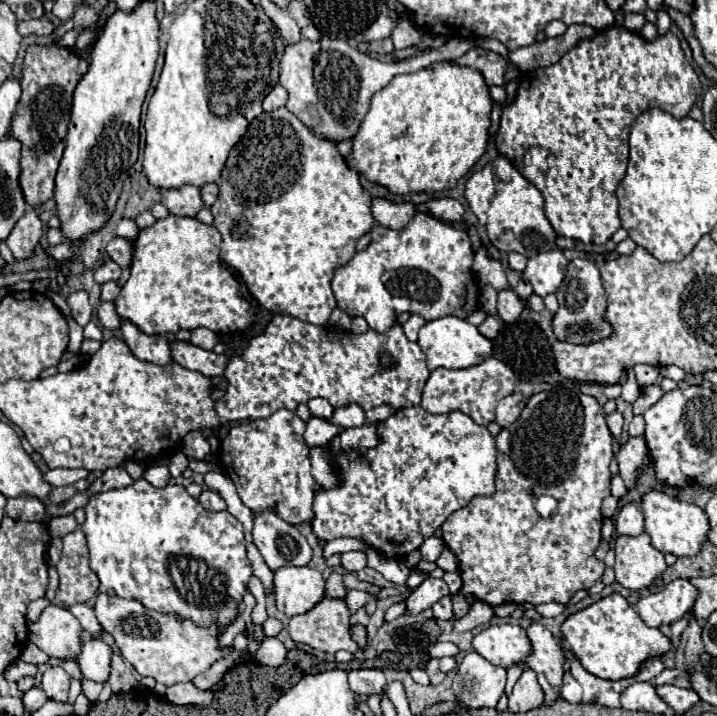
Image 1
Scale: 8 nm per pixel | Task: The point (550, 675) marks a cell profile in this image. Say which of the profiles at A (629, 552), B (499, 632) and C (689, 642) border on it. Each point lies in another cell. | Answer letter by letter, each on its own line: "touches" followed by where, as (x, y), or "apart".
A: apart
B: touches (529, 643)
C: apart

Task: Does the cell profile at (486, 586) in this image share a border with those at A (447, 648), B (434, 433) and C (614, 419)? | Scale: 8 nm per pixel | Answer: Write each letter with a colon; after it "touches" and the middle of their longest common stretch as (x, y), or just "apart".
A: apart
B: touches (479, 496)
C: touches (607, 426)

